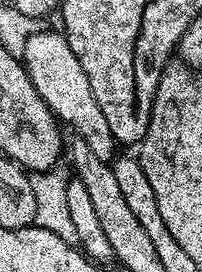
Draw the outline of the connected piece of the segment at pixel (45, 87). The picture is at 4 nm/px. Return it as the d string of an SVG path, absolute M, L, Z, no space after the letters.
M37 31L34 35L30 35L30 39L26 41L22 60L35 90L45 100L50 111L65 126L68 124L73 129L71 132L75 136L83 137L86 147L90 147L90 151L94 151L94 155L98 155L98 159L111 162L117 156L118 142L114 139L114 135L110 135L110 126L106 124L106 118L102 116L102 111L98 107L98 99L94 99L94 91L90 91L90 79L86 79L86 71L82 71L82 63L78 63L78 55L74 55L74 51L70 51L70 43L64 37L63 32Z

